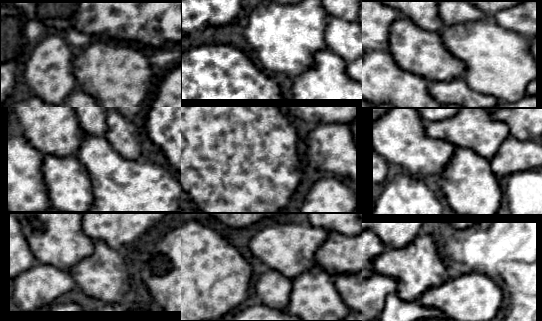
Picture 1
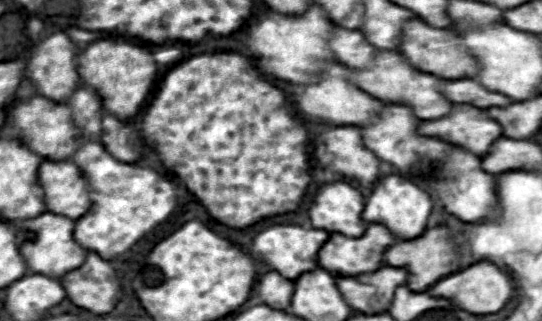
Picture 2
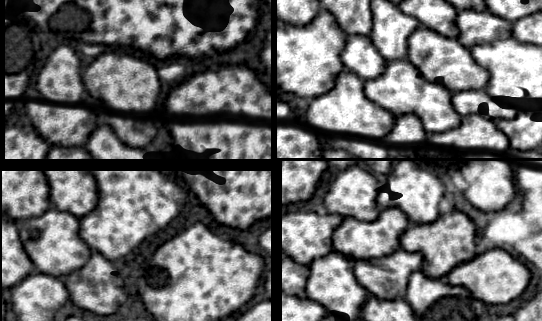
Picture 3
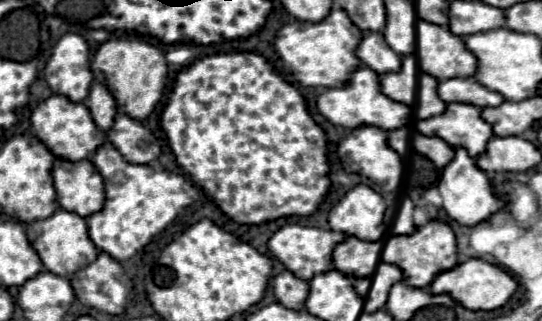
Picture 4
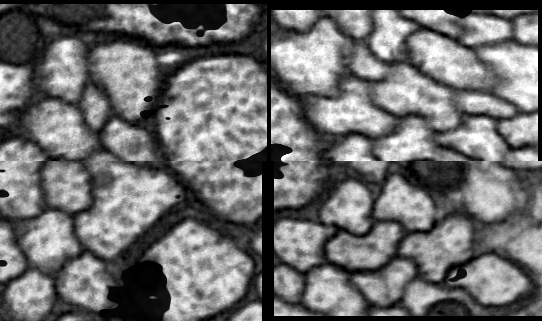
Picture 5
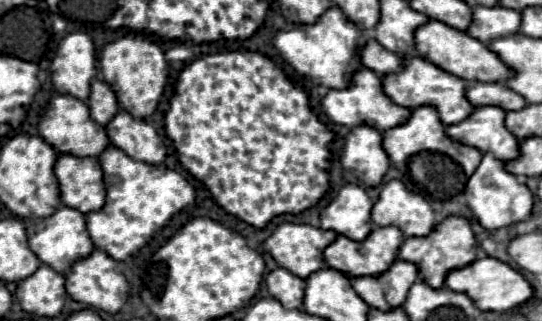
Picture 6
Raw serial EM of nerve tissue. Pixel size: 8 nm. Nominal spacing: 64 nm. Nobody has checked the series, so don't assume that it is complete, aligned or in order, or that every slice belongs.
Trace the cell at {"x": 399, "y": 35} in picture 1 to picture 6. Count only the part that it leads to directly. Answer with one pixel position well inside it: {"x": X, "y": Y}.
{"x": 463, "y": 56}

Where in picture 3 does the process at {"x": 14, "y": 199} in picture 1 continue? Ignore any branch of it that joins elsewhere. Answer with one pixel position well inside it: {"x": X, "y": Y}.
{"x": 13, "y": 179}

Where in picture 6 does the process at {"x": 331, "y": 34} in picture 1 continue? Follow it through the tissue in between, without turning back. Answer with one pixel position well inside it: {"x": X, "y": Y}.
{"x": 374, "y": 57}

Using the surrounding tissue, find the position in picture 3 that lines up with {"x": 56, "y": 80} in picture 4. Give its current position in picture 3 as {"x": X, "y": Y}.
{"x": 53, "y": 90}

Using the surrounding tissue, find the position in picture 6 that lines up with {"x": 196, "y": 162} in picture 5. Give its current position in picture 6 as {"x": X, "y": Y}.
{"x": 206, "y": 162}

